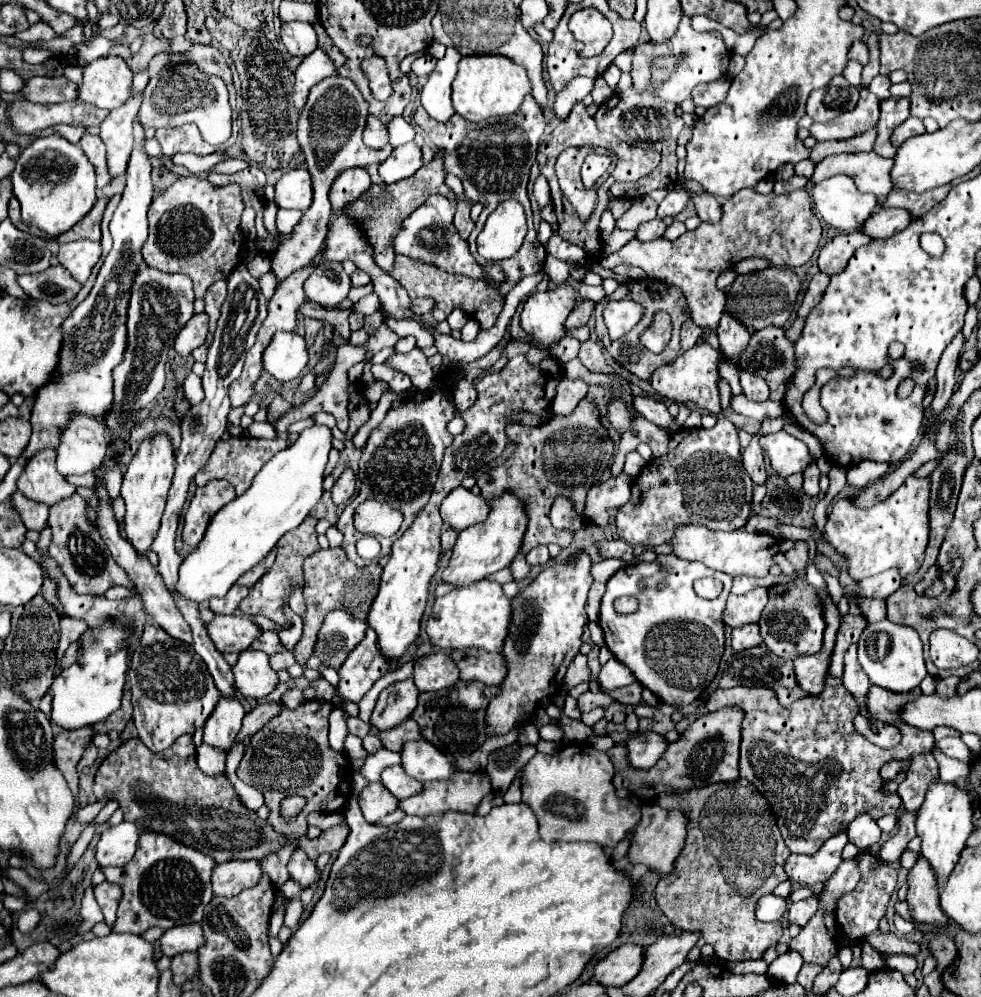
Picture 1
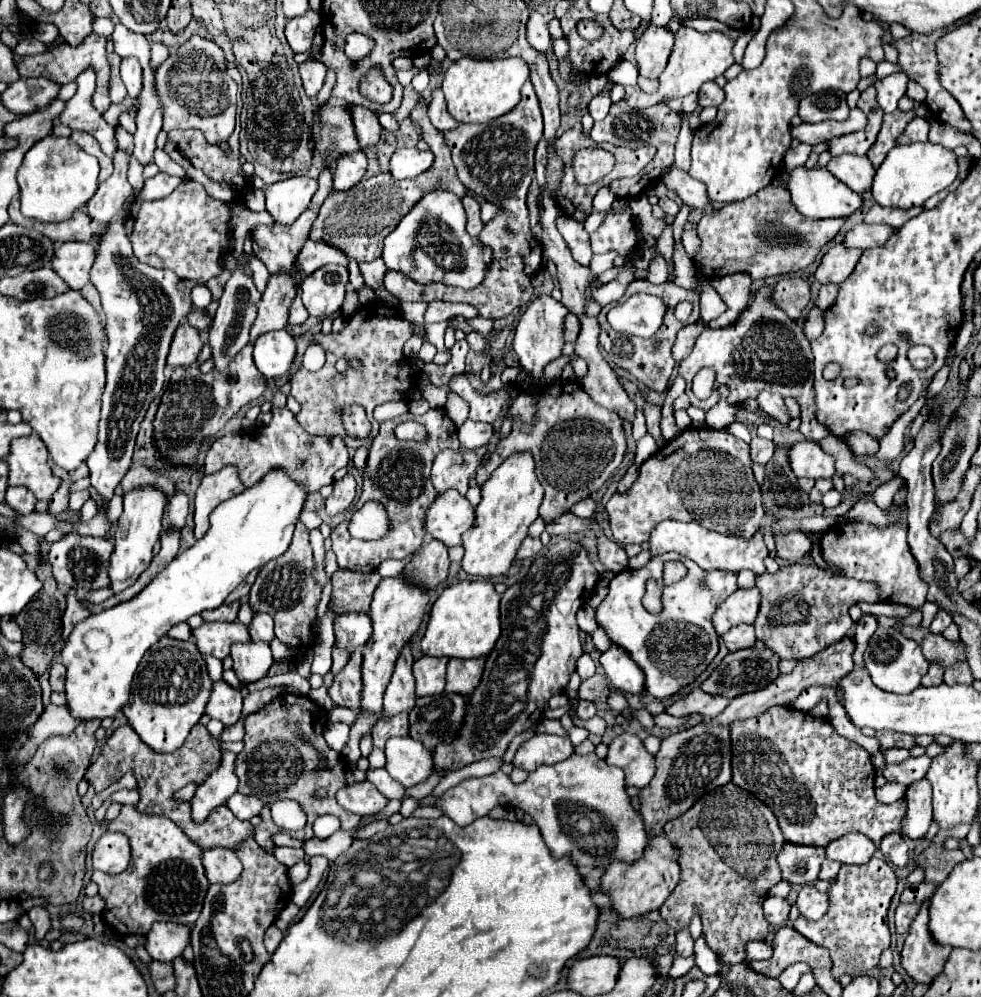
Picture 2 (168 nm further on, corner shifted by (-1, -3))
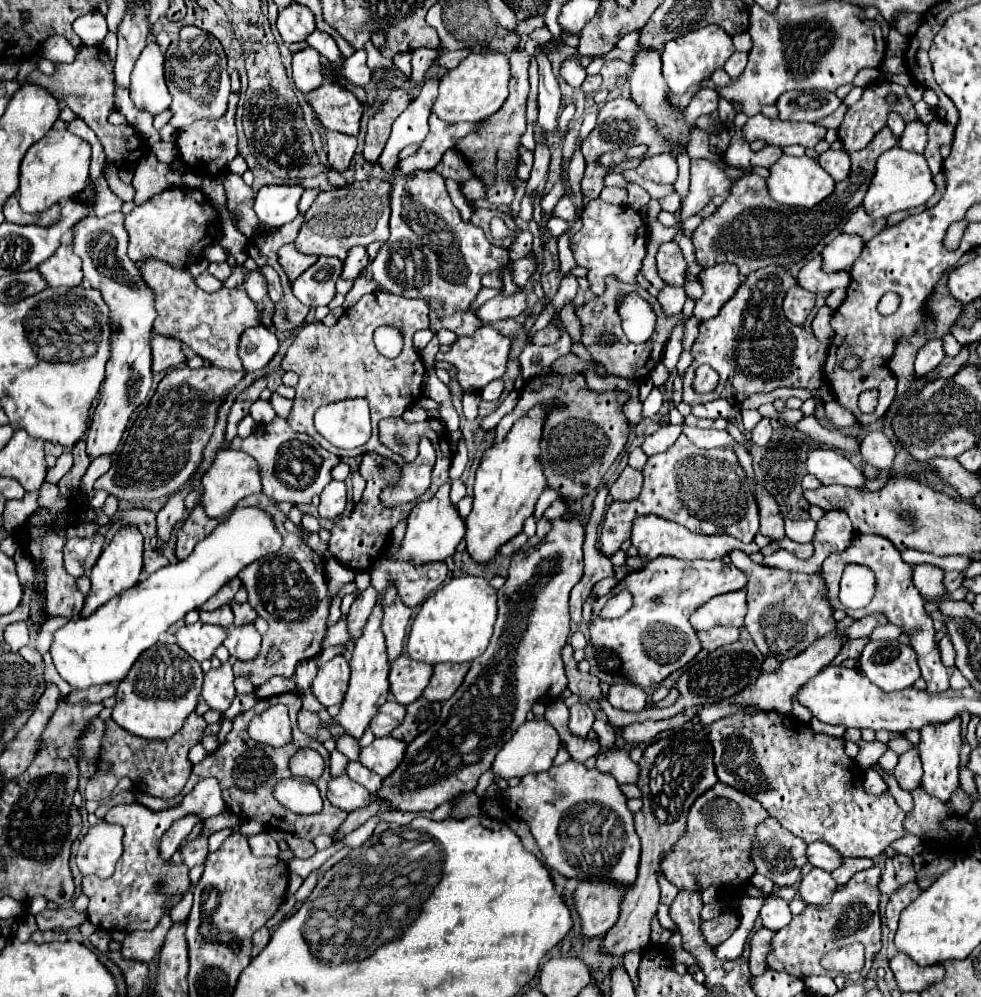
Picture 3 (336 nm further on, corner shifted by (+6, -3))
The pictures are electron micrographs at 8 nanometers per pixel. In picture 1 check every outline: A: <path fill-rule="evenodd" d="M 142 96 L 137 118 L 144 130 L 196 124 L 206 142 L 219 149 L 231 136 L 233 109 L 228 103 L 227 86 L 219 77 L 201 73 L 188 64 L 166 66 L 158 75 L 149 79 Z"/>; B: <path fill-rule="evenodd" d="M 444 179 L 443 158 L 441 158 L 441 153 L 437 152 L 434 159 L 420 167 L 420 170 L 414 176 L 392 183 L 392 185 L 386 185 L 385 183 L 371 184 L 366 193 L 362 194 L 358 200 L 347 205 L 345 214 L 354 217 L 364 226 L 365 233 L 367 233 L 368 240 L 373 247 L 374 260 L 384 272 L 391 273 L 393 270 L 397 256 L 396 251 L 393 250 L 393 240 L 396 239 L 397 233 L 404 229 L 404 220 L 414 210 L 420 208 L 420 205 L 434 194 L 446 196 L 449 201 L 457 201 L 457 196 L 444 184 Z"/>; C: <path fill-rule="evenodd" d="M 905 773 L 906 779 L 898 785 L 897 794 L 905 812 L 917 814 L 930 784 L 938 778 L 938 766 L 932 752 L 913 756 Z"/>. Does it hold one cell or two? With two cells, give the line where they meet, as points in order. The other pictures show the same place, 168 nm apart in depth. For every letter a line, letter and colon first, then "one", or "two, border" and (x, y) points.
A: one
B: one
C: one

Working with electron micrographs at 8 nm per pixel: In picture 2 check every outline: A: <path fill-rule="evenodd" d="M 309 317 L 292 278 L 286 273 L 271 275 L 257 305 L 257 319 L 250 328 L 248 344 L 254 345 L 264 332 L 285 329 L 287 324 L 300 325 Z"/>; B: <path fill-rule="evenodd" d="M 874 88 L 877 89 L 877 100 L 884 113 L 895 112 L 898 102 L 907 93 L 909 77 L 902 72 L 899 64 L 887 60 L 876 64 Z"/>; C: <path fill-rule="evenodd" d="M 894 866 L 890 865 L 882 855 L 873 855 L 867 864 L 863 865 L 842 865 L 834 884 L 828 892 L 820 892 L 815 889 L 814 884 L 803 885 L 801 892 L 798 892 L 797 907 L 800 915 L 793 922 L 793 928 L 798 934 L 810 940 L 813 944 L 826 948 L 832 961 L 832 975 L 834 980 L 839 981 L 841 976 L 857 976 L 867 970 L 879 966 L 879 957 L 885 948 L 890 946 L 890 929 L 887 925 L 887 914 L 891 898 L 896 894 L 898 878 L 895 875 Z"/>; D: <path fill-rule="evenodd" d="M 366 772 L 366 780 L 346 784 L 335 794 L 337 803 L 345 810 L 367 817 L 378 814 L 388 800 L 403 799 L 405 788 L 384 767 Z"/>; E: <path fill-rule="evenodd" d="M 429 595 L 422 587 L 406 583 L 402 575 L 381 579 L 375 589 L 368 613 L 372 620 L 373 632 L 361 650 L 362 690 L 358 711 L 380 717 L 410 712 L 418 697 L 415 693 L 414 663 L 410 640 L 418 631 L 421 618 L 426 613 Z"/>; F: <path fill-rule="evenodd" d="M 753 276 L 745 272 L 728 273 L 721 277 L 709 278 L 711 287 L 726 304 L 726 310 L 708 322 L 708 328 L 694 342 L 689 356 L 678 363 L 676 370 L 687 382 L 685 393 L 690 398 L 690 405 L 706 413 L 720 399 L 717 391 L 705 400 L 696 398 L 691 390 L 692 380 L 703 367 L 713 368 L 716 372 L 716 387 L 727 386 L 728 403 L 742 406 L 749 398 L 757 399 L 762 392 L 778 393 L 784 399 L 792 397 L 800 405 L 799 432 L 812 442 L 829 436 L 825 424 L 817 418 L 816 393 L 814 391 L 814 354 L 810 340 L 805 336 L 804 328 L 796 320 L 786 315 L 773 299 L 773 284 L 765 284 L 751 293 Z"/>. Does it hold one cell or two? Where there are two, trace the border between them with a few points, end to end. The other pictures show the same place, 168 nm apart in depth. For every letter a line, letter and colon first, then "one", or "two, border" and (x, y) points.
A: two, border (298, 293), (289, 306), (288, 323)
B: two, border (901, 71), (899, 70), (887, 75), (874, 85)
C: two, border (828, 892), (828, 909), (818, 919), (811, 920), (800, 915)
D: two, border (366, 780), (377, 790), (388, 799)
E: two, border (409, 643), (407, 642), (400, 649), (396, 657), (393, 671), (384, 689), (382, 714)
F: two, border (753, 294), (749, 305), (736, 317), (733, 323), (723, 327), (709, 327)

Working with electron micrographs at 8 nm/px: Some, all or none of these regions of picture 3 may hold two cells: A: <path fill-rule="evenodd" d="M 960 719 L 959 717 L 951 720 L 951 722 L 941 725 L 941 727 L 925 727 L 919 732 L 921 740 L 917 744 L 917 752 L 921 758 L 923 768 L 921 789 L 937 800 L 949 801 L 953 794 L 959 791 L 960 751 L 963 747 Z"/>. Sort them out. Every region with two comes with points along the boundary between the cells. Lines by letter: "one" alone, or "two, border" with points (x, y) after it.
A: one

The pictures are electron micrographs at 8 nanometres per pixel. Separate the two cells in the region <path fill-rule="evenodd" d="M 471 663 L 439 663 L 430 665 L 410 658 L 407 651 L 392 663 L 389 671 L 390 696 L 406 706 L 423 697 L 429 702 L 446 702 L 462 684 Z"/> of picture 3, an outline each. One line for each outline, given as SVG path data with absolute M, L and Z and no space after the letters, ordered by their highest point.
M407 651L392 663L389 671L390 696L406 706L422 697L434 667L410 658Z
M470 662L434 664L432 678L422 697L429 702L446 702L460 687L470 666Z

